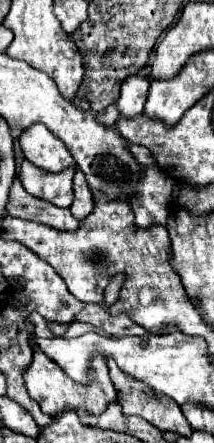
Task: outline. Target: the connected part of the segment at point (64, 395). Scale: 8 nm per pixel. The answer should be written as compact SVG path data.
M35 341L33 343L33 361L31 365L23 371L23 379L25 379L25 387L29 391L29 397L33 401L39 403L41 411L47 413L47 415L55 415L59 411L65 411L65 409L87 409L89 413L103 413L103 409L107 409L107 405L115 399L115 387L109 379L109 369L107 369L107 361L103 357L95 357L91 361L91 379L89 379L89 385L81 385L81 383L75 383L71 381L71 377L67 377L63 373L63 369L51 361Z

